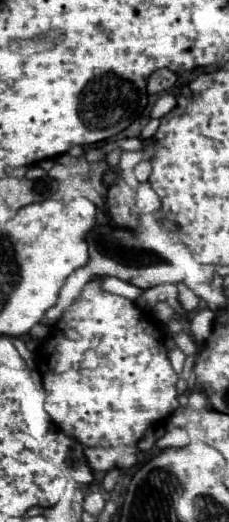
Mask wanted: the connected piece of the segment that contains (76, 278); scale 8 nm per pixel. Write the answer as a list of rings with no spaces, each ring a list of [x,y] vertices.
[[[109,222],[97,224],[97,226],[93,226],[93,230],[89,232],[89,238],[85,238],[85,240],[89,242],[89,262],[85,266],[81,266],[81,270],[75,270],[65,280],[65,286],[61,286],[57,304],[53,308],[49,308],[49,312],[45,314],[45,324],[49,324],[49,326],[59,322],[59,318],[65,314],[65,310],[81,296],[85,284],[89,284],[91,280],[119,278],[139,290],[149,290],[149,288],[155,288],[161,284],[179,284],[179,278],[175,276],[175,266],[171,266],[167,260],[163,260],[161,256],[155,256],[151,250],[147,250],[143,246],[143,240],[133,230],[119,228]]]

